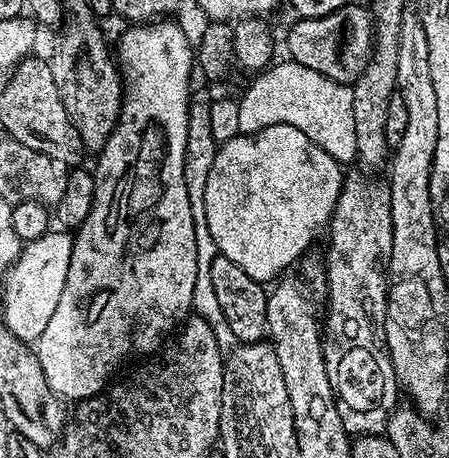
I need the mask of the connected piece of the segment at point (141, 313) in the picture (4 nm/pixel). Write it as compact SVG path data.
M163 18L145 24L134 24L127 27L130 29L118 40L116 62L120 67L120 75L124 81L122 109L108 142L104 142L102 151L97 153L98 165L93 165L92 168L94 173L92 210L86 221L76 229L72 262L68 266L68 282L64 282L64 294L60 294L60 303L56 305L56 310L53 312L44 334L40 334L40 338L36 342L40 370L44 370L44 378L48 378L48 386L52 386L54 393L61 396L66 402L71 402L70 400L81 402L87 400L89 396L99 395L111 383L112 377L110 375L129 356L149 357L153 353L150 351L154 347L157 349L191 315L193 309L193 290L196 287L197 274L196 231L193 226L188 189L184 182L184 154L185 142L188 139L188 110L192 91L190 71L195 71L196 68L196 52L192 47L192 40L186 37L185 30L180 25L173 24L174 22L173 19Z

